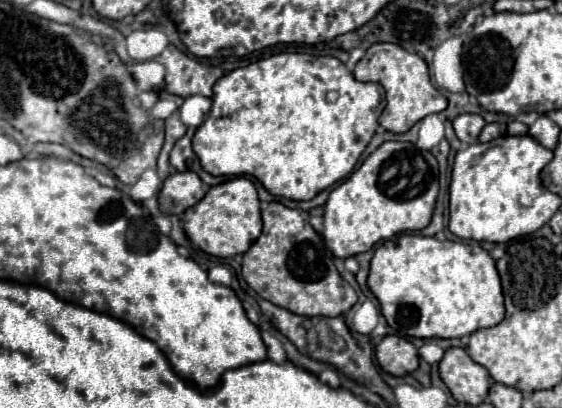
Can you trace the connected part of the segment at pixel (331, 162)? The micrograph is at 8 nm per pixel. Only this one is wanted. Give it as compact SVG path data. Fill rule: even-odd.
M279 53L239 67L213 85L213 107L205 123L195 131L193 151L201 167L211 175L251 175L273 195L307 201L353 171L375 135L377 119L383 109L383 87L379 83L357 81L339 59L307 53Z

